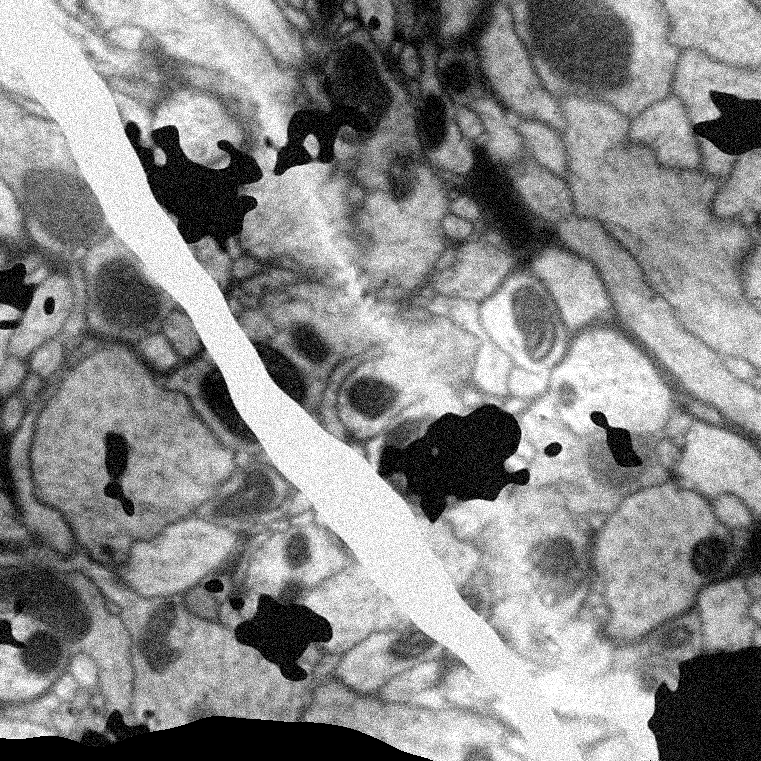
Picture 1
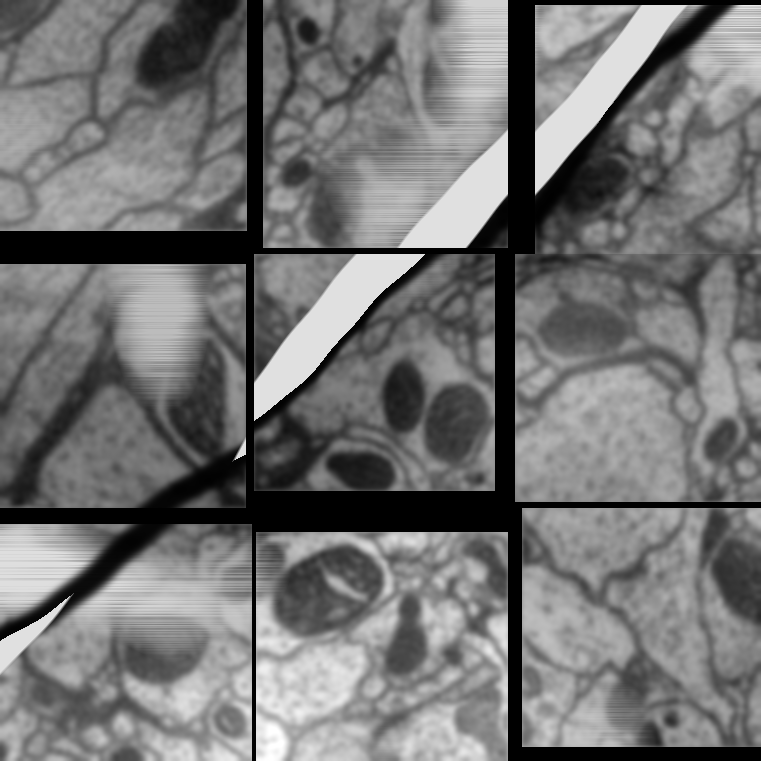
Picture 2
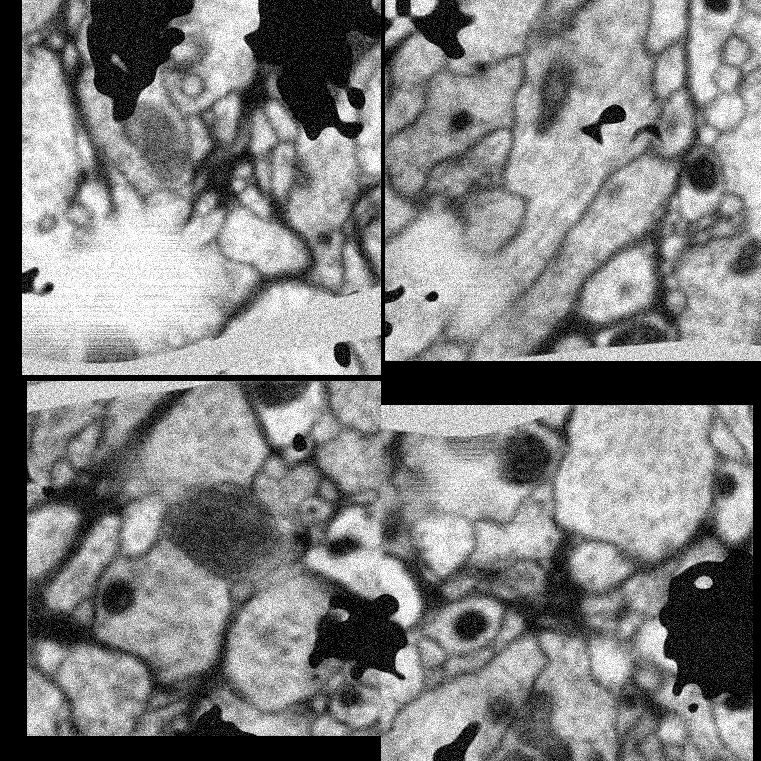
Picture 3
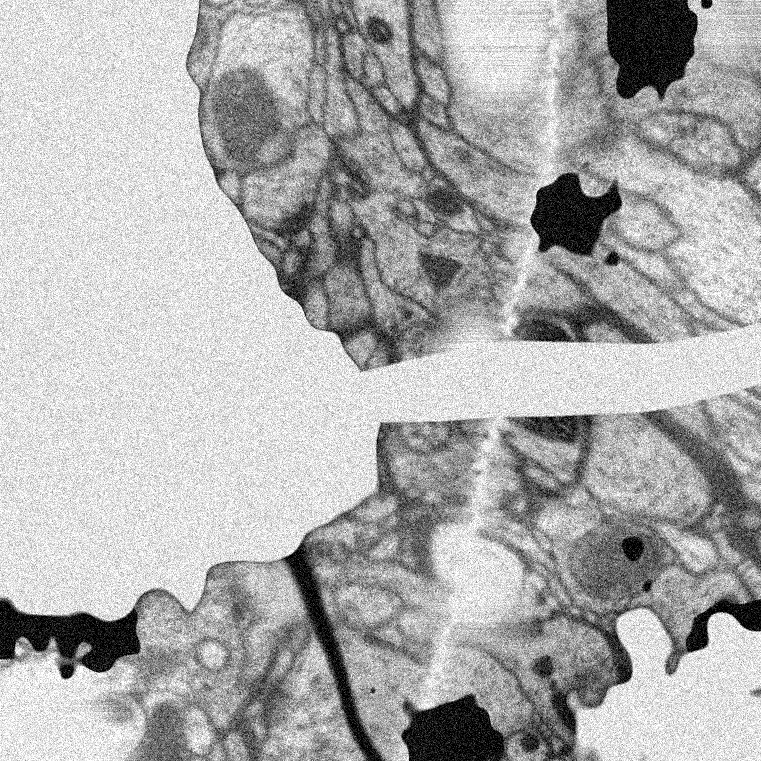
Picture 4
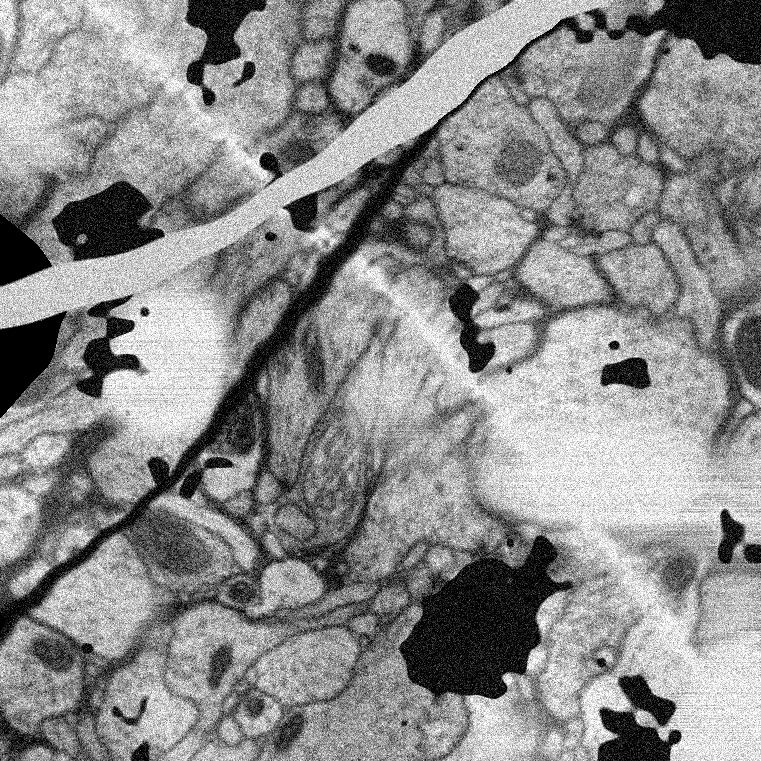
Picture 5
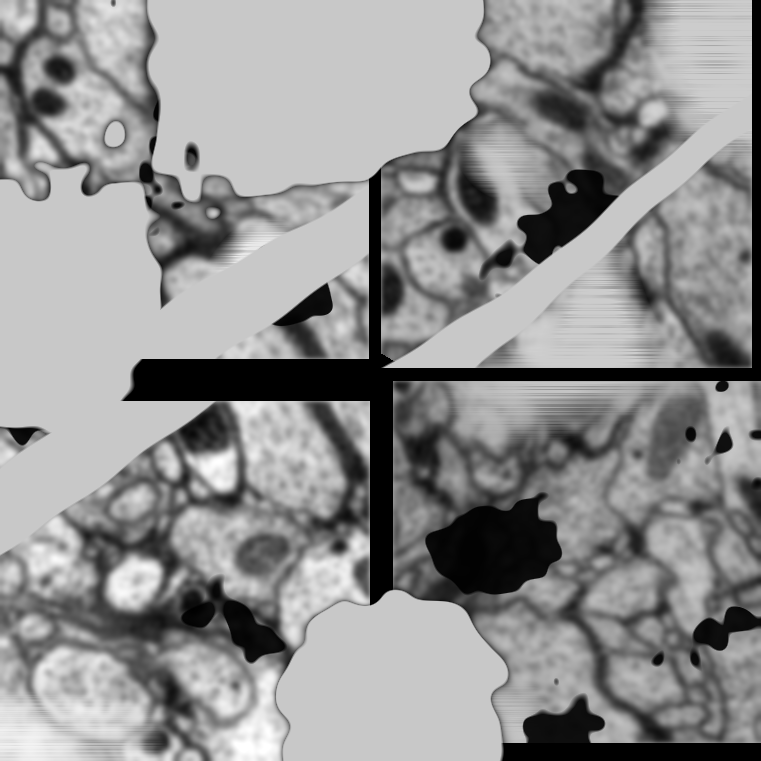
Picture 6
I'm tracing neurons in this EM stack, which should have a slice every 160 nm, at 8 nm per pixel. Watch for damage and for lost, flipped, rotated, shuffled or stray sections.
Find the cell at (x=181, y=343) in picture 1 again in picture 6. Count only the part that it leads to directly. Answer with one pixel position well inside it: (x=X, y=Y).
(x=644, y=681)

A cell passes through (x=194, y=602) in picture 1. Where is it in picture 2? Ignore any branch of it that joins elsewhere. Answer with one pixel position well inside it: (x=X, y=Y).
(x=485, y=676)

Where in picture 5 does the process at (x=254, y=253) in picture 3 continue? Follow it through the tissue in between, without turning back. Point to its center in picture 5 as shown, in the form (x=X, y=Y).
(x=565, y=280)

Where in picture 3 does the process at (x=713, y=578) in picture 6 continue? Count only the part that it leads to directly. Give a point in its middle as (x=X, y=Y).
(x=165, y=212)

